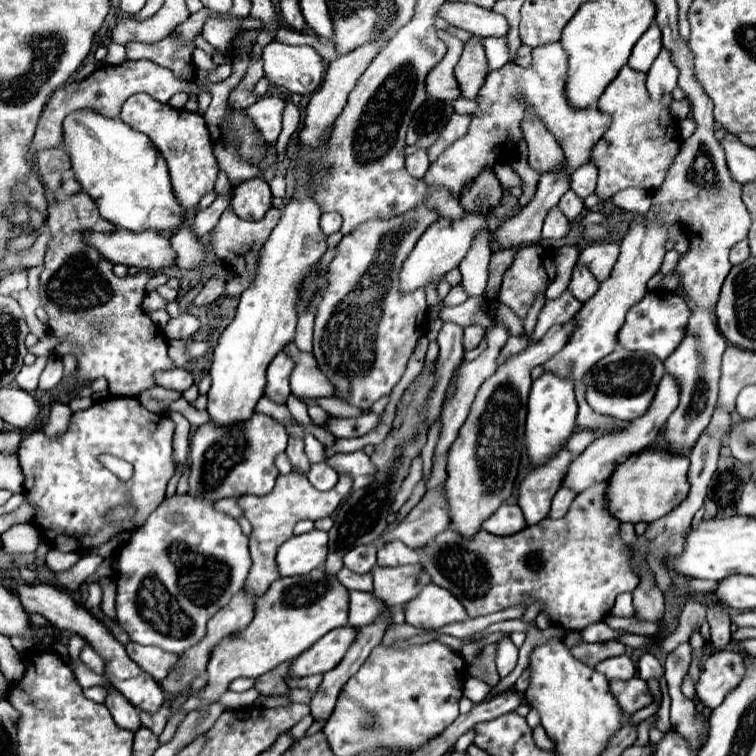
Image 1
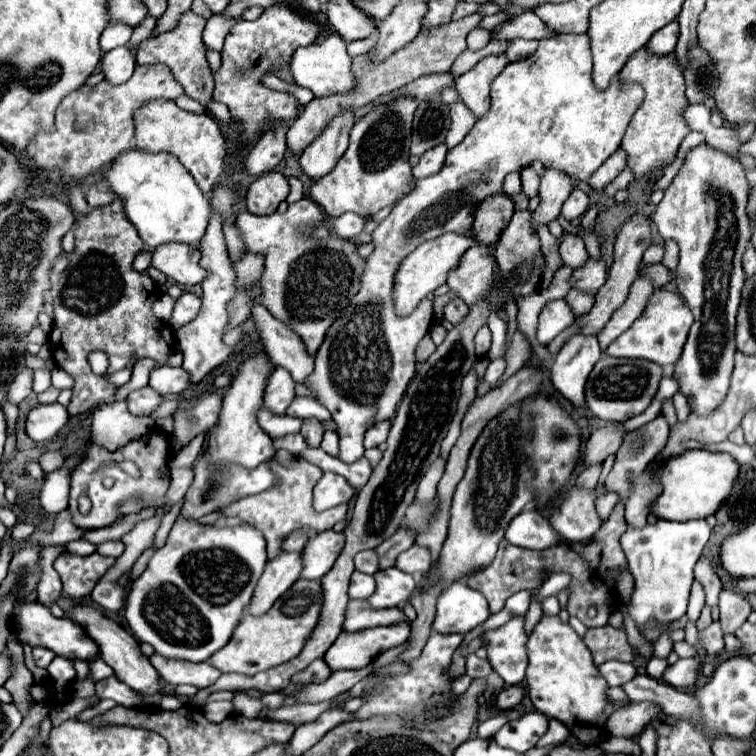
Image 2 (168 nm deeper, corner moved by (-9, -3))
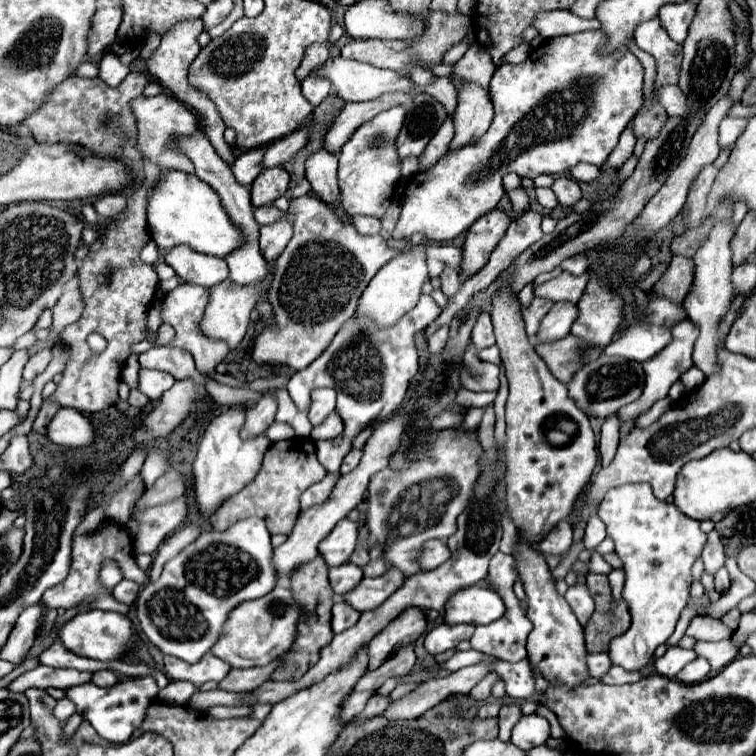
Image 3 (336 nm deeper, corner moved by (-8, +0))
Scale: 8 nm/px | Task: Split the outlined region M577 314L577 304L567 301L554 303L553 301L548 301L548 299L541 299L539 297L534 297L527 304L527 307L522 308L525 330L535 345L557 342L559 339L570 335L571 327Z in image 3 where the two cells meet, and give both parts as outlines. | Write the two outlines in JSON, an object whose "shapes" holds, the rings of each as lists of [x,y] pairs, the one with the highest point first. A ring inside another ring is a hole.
{"shapes":[[[[534,297],[527,304],[527,307],[522,308],[522,316],[525,324],[527,335],[533,340],[539,330],[542,318],[553,308],[554,302],[548,299]]],[[[567,301],[554,303],[553,308],[542,318],[539,330],[532,340],[533,343],[535,345],[553,343],[570,335],[577,314],[577,304]]]]}

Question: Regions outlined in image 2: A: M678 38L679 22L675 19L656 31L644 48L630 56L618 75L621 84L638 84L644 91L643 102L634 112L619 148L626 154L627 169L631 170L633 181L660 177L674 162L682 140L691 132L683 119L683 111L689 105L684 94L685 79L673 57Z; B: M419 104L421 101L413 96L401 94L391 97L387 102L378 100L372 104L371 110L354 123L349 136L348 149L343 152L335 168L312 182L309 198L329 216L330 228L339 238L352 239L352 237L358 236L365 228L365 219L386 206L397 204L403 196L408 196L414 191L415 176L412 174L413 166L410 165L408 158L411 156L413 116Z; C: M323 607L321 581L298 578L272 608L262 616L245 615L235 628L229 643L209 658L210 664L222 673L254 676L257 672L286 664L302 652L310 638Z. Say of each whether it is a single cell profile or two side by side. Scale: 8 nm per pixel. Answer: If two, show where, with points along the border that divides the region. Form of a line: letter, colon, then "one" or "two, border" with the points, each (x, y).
A: two, border (645, 46), (650, 52), (658, 55), (672, 54)
B: two, border (365, 218), (355, 212), (346, 211), (329, 219)
C: one

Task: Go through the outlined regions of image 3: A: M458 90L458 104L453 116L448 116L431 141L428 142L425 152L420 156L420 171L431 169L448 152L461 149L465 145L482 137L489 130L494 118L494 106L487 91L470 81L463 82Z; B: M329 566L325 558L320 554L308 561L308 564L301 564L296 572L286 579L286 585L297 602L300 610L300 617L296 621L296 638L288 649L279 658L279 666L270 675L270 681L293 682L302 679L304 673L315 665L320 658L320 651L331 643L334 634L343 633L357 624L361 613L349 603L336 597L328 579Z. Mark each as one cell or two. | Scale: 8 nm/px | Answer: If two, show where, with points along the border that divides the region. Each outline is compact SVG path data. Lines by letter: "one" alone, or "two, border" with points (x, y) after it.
A: two, border (452, 116), (453, 136), (448, 144), (448, 151)
B: two, border (338, 598), (330, 608), (330, 629), (333, 634)

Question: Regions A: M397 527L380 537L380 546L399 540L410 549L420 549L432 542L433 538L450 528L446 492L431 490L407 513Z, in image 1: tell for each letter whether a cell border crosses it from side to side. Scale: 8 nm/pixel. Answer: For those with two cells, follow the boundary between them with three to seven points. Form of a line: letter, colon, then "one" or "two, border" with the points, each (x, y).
A: one

